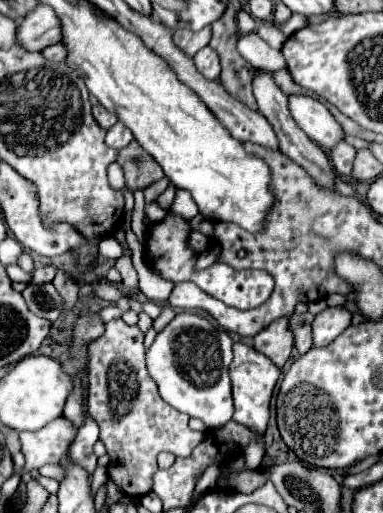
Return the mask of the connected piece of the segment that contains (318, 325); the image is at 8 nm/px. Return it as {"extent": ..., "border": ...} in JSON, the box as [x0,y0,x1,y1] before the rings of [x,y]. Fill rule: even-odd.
{"extent":[312,306,352,346],"border":[[[326,306],[316,314],[312,322],[312,342],[314,346],[328,346],[342,330],[346,330],[352,322],[352,314],[342,306]]]}

